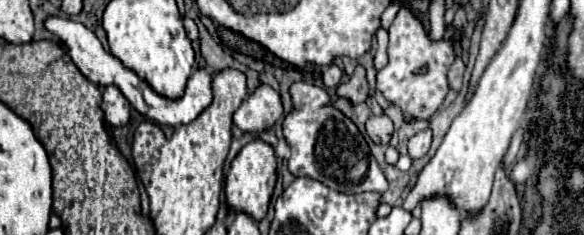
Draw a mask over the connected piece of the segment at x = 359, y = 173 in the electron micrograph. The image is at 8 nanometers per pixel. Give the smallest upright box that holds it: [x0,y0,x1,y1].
[282,81,388,193]

